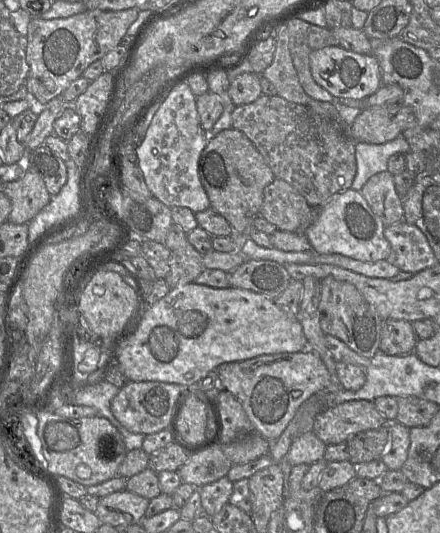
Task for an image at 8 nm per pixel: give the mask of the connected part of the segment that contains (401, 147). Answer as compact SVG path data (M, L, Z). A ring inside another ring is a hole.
M402 136L384 144L356 143L357 172L351 189L360 192L370 177L387 171L388 159L392 155L407 154L409 152L409 143Z

